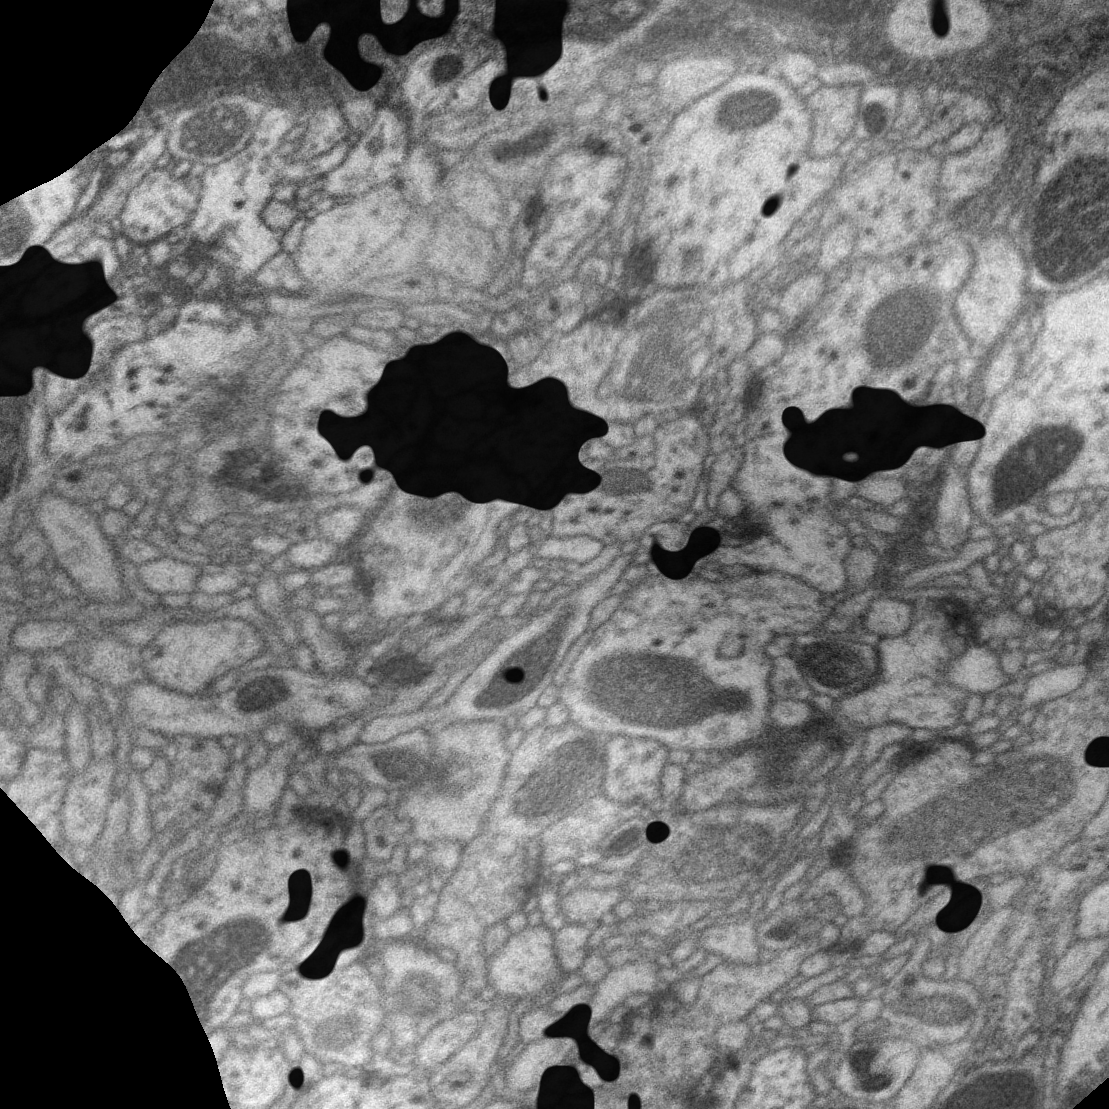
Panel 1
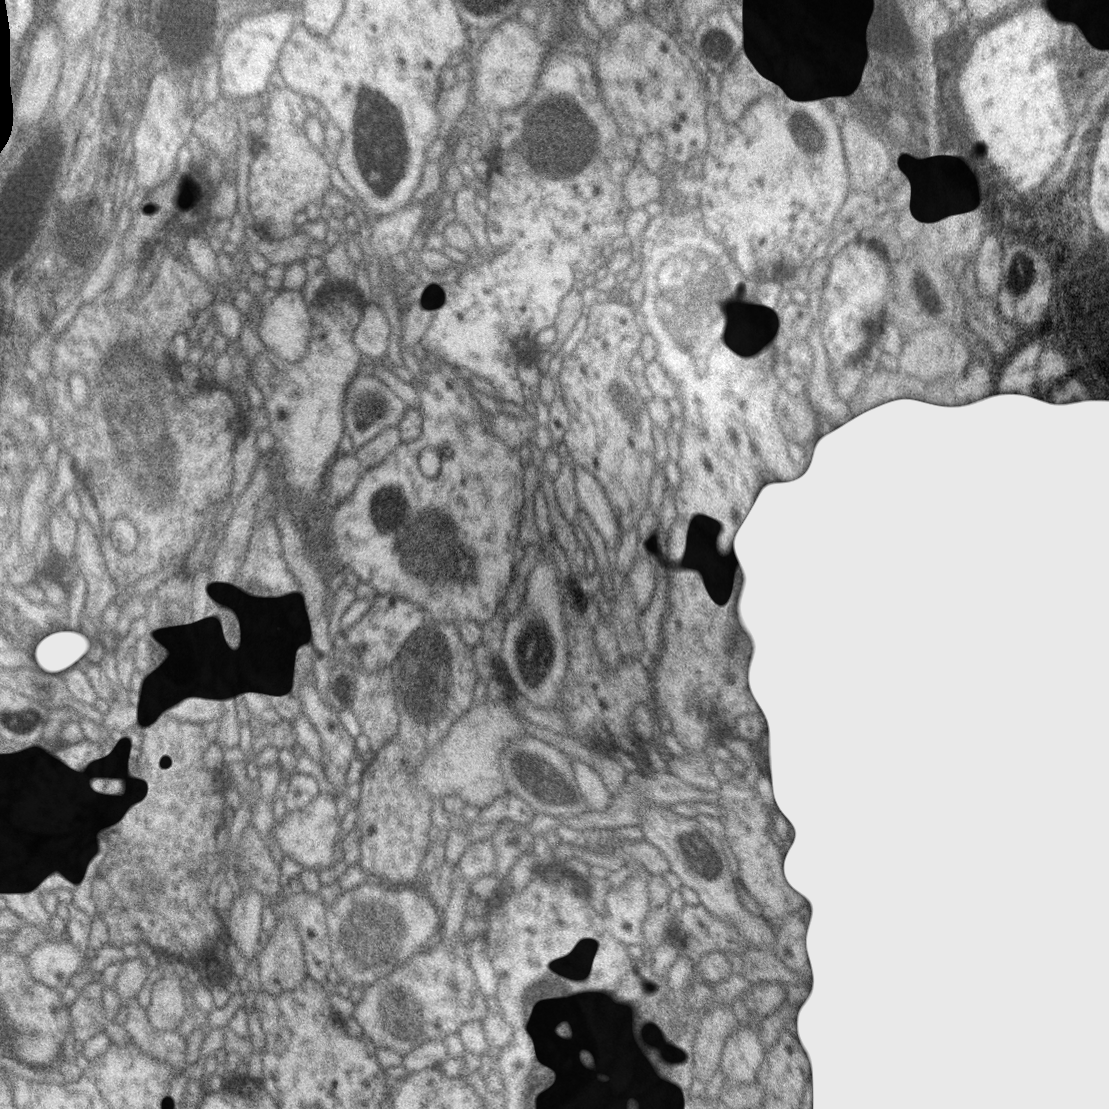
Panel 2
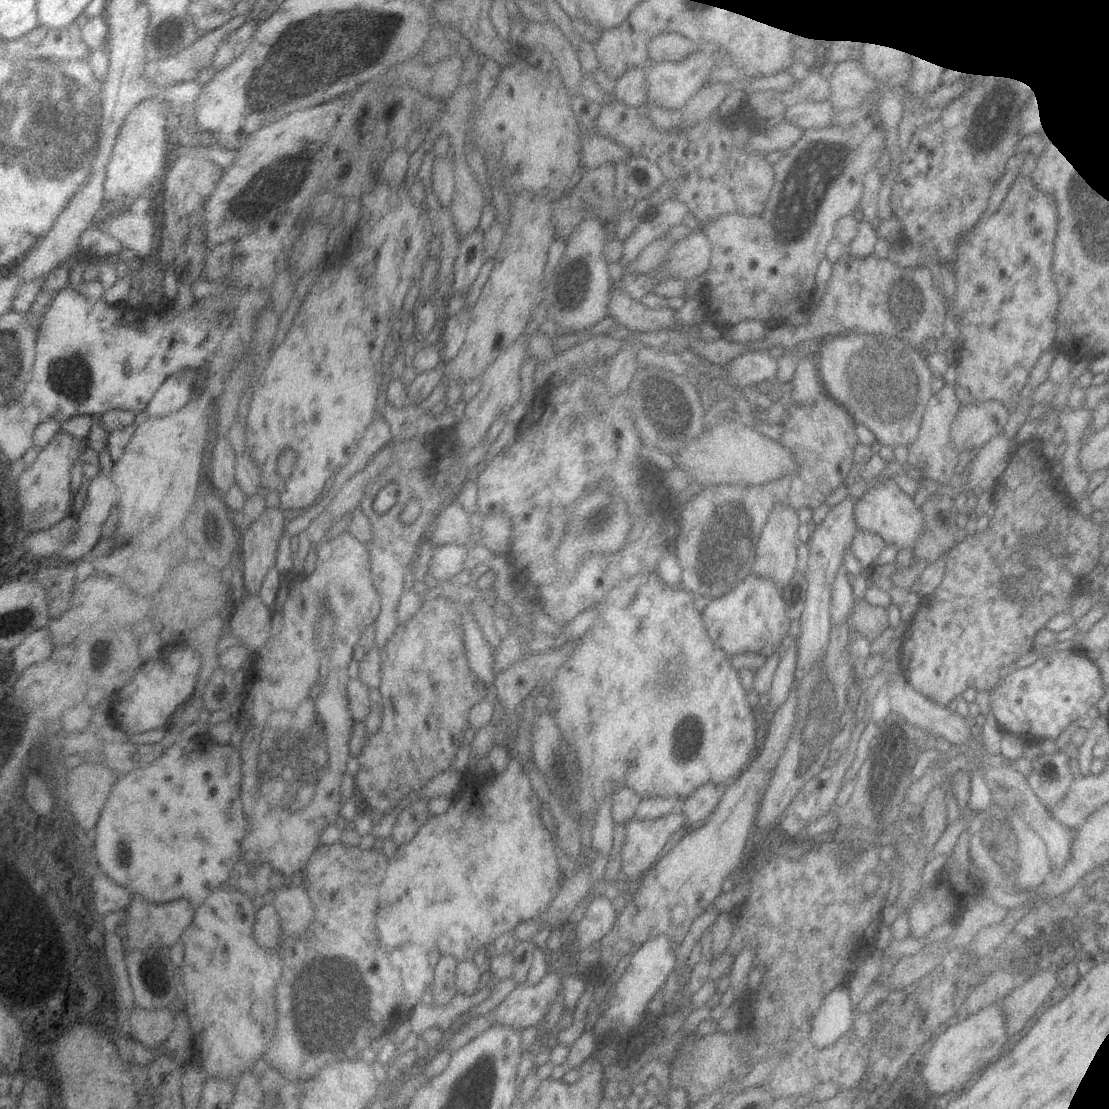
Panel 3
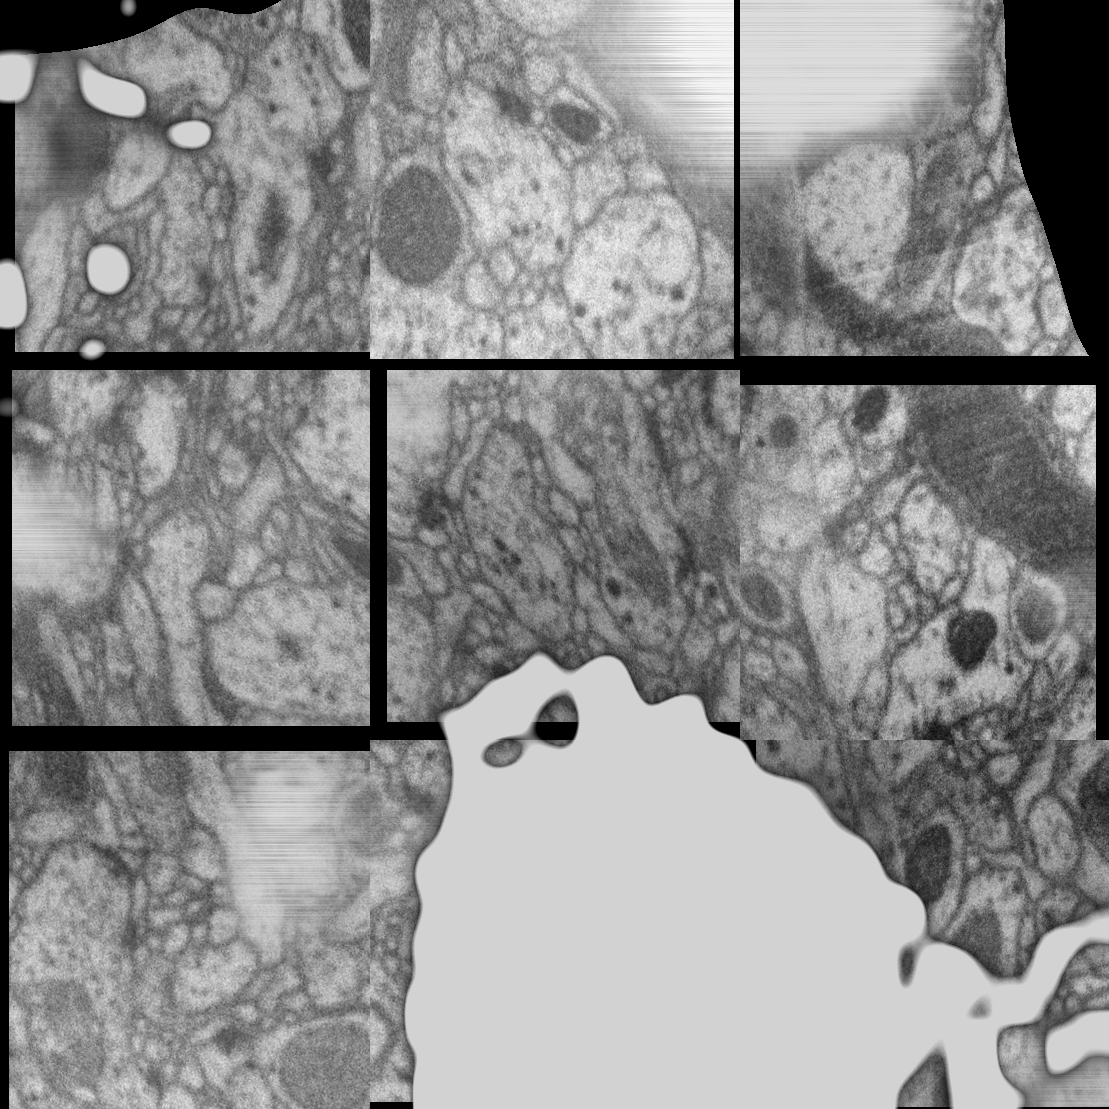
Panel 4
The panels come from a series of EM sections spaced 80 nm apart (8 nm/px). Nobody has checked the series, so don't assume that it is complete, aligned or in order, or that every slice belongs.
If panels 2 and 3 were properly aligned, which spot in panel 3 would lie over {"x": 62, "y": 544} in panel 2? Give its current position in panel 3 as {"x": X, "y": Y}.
{"x": 928, "y": 910}

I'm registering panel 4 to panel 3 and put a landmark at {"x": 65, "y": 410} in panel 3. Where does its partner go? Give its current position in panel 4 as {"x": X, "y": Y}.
{"x": 959, "y": 600}

